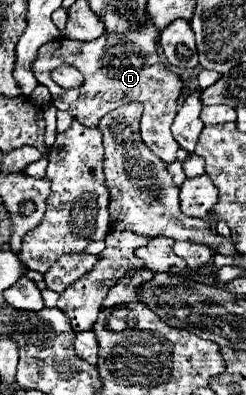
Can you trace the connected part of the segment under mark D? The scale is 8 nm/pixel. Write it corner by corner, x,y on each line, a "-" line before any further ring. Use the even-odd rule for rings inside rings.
151,21
143,23
139,29
131,29
123,35
119,33
103,33
95,41
69,41
67,37
59,37
51,43
45,43
35,61
33,61
33,75
41,85
45,85
53,97
53,105
57,109
69,111
81,125
85,127
97,127
99,119
113,111
115,107
121,107
127,101
139,101
145,105
143,117
141,117
141,137
143,143
159,155
165,163
177,161
177,141
171,135
171,123
177,113
177,99
185,89
185,83
181,77
167,69
165,63
161,63
161,57
157,53
157,41
159,31
151,25
-
59,63
73,65
85,75
85,85
77,89
61,89
53,83
51,71
59,67

